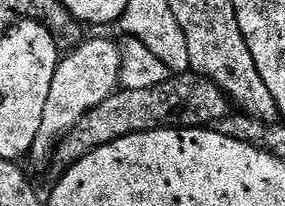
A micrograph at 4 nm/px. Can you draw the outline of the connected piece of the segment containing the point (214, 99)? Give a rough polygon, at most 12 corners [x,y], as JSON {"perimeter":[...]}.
{"perimeter":[[205,74],[123,88],[89,112],[88,150],[212,128],[230,99]]}

